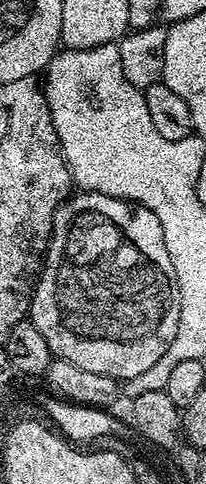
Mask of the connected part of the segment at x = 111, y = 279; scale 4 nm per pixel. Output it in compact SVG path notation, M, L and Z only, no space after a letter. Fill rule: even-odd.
M86 191L72 196L60 205L55 212L55 222L51 228L51 241L47 245L47 255L43 262L43 272L35 282L35 295L31 299L29 320L45 335L45 343L49 343L52 354L58 360L68 361L85 371L93 371L102 377L126 379L141 375L141 371L149 371L161 355L167 353L167 348L173 343L173 335L177 335L179 322L179 288L175 282L173 263L169 263L169 251L165 251L165 235L161 231L161 219L153 215L151 209L144 205L137 205L129 201L122 201L120 197L110 197L104 193L88 193Z

